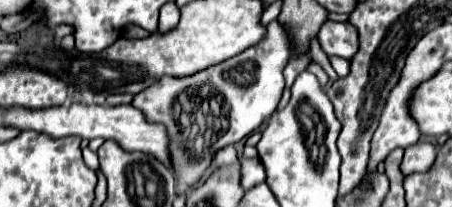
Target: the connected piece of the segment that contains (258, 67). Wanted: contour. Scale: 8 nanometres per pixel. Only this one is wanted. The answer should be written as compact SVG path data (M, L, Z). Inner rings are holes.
M274 19L258 45L184 79L162 77L146 91L134 95L134 107L144 111L150 121L166 125L172 169L180 183L194 185L210 167L218 149L248 137L274 113L284 89L282 69L292 55L294 43L290 33L278 19Z

